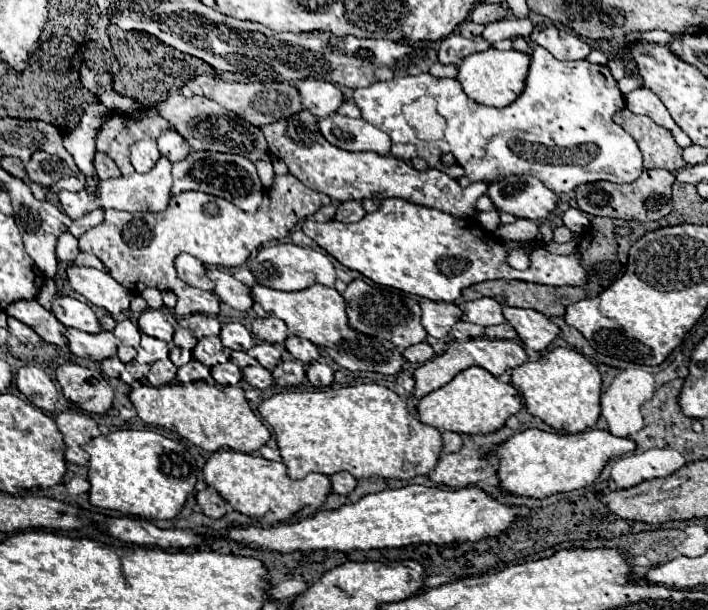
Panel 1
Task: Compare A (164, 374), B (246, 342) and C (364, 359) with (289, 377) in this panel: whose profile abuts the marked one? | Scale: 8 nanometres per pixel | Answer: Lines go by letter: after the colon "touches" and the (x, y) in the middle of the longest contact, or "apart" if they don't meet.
A: apart
B: apart
C: apart

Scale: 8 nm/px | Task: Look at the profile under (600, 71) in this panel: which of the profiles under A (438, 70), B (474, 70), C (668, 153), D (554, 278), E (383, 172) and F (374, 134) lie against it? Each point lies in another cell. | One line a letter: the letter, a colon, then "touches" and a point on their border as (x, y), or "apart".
A: touches (440, 76)
B: touches (495, 106)
C: touches (628, 134)
D: apart
E: touches (444, 172)
F: touches (380, 130)

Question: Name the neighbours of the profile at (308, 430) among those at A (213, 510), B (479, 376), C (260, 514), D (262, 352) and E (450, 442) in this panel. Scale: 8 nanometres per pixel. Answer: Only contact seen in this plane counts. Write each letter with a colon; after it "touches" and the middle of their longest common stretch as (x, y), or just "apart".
A: apart
B: touches (429, 425)
C: touches (303, 476)
D: apart
E: touches (442, 442)

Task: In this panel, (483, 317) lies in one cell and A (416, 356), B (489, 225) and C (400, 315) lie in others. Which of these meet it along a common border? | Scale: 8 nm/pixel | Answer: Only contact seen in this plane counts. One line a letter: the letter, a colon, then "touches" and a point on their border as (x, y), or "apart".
A: apart
B: apart
C: apart

